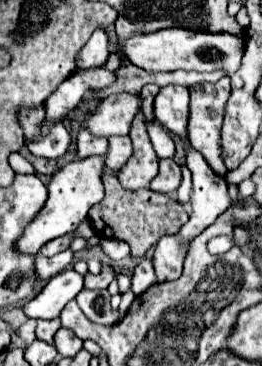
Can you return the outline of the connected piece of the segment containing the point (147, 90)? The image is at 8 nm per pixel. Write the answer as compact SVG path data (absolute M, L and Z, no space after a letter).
M146 85L146 87L142 87L142 93L140 93L142 95L142 113L148 119L154 119L154 115L152 115L152 101L154 101L158 91L160 91L158 85Z

